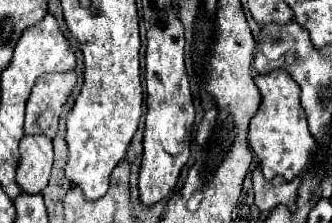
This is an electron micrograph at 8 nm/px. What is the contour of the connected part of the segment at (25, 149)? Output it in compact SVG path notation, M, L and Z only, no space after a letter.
M25 135L19 143L19 165L17 165L17 181L21 191L25 193L41 193L49 181L51 175L51 167L53 167L53 145L51 139L45 135Z

